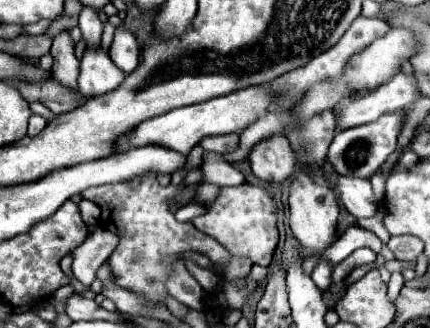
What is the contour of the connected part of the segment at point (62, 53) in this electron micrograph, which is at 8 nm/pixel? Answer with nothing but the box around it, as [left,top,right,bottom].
[51,31,79,91]

